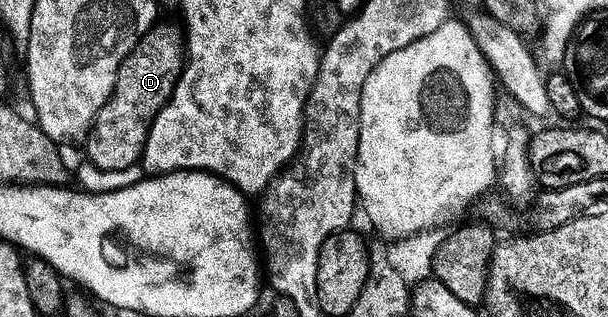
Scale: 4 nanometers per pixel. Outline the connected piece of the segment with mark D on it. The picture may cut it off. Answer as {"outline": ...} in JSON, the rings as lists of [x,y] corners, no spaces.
{"outline":[[[162,26],[152,28],[131,51],[129,58],[125,58],[117,74],[117,86],[85,140],[87,156],[93,167],[103,171],[100,173],[128,173],[134,164],[136,167],[140,163],[141,156],[138,151],[127,152],[127,140],[135,150],[141,150],[147,145],[151,124],[173,98],[184,63],[184,37],[180,33],[178,36],[173,29]]]}

